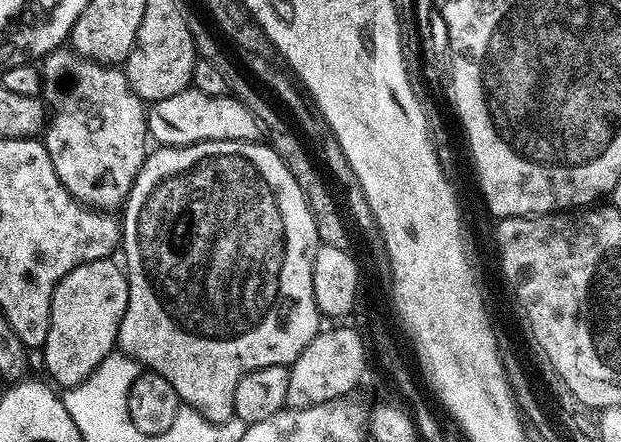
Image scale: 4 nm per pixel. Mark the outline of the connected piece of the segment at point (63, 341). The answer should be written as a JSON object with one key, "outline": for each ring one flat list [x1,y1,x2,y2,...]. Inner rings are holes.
{"outline":[[111,258,93,260,73,268,55,286,51,301,52,322,50,336,41,348,47,370,63,385,70,388,88,378,116,349,119,329,127,307,132,305,133,293,127,287,129,278]]}

